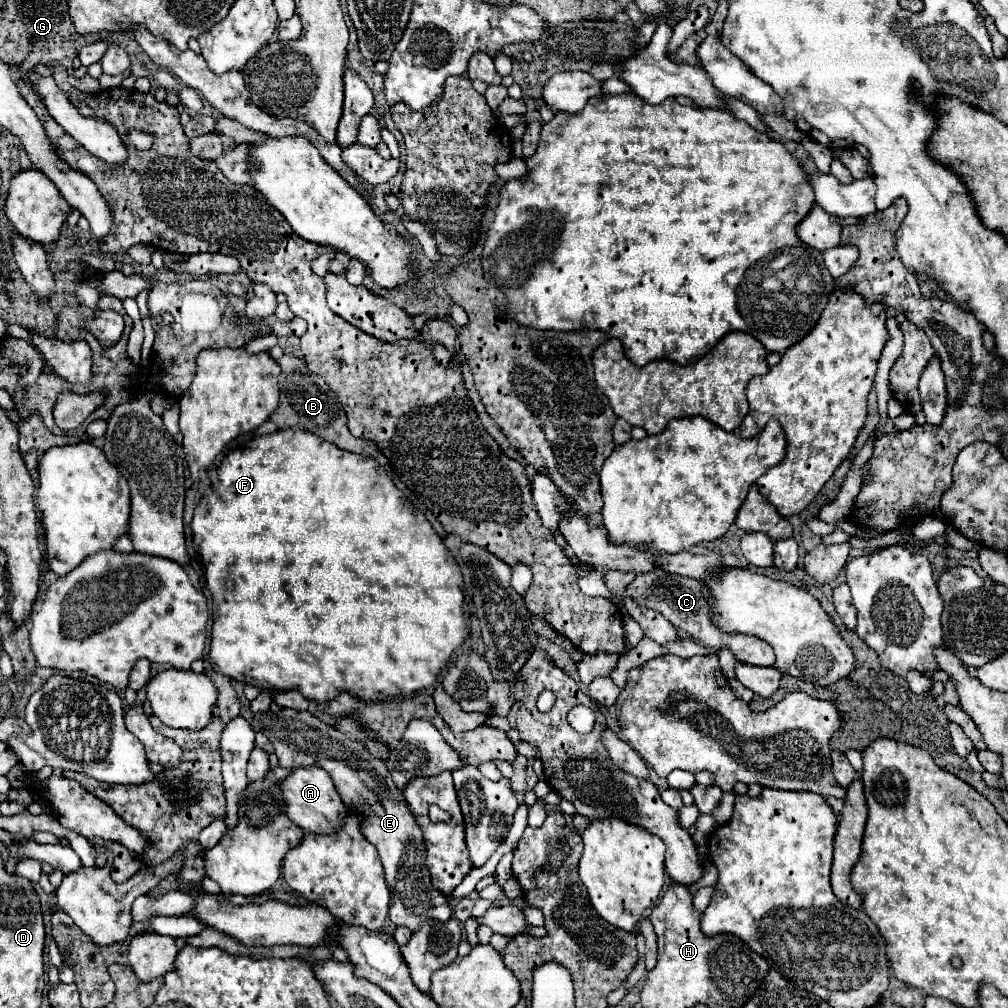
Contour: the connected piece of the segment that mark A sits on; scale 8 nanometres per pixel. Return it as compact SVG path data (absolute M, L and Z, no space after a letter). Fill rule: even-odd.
M316 766L294 768L284 780L280 780L280 794L286 806L286 816L304 832L316 832L316 834L334 832L334 828L342 824L342 816L346 814L344 802L340 800L340 794L336 792L328 772Z

